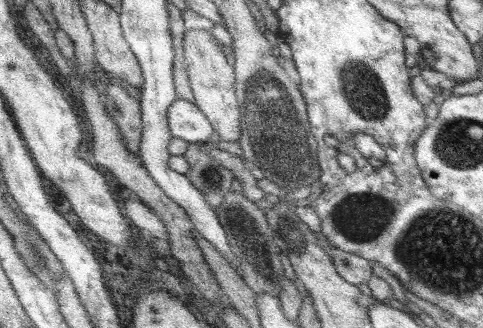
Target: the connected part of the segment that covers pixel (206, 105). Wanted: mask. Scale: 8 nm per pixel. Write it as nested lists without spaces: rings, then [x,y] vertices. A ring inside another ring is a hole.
[[[185,31],[183,36],[184,62],[190,92],[194,98],[194,105],[206,116],[206,119],[218,133],[222,142],[239,142],[241,133],[241,114],[235,94],[234,67],[223,51],[221,44],[211,31]]]

